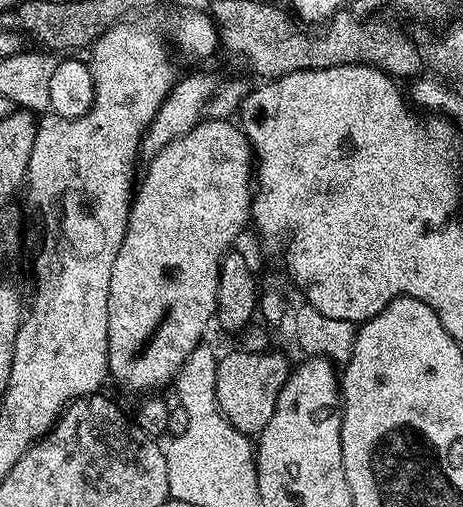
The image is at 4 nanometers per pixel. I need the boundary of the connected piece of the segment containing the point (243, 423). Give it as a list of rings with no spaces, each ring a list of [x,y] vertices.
[[[235,349],[231,355],[222,355],[216,369],[216,401],[224,413],[224,417],[240,433],[251,437],[257,437],[267,430],[272,421],[272,413],[276,413],[276,401],[284,389],[286,379],[292,370],[292,363],[289,363],[276,349],[269,349],[264,352],[246,352]]]

